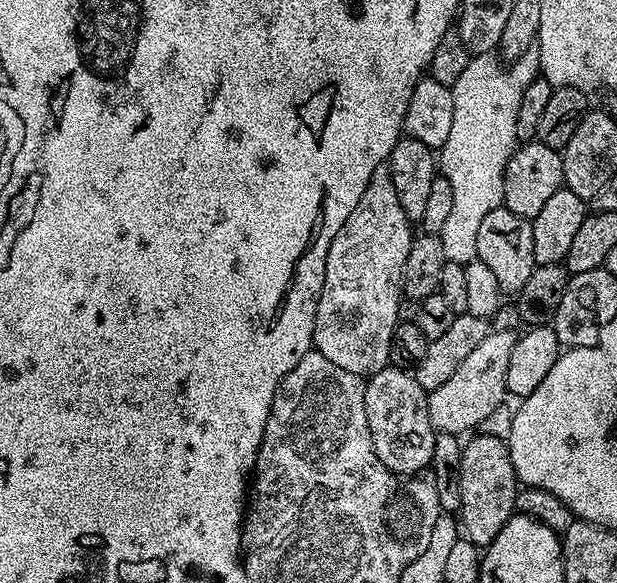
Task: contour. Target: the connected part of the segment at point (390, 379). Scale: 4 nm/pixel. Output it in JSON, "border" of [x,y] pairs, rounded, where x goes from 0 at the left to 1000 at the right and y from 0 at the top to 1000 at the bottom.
{"border":[[[629,624],[593,650],[592,720],[598,720],[598,741],[605,768],[624,796],[648,816],[673,816],[699,798],[707,736],[695,720],[694,671],[682,666],[671,640]]]}

